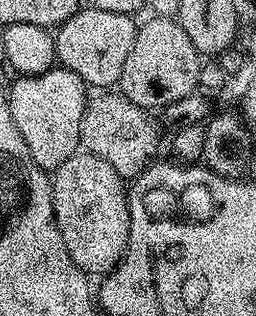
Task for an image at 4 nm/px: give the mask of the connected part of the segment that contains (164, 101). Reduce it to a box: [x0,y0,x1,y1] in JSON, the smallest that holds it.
[117,16,201,110]

